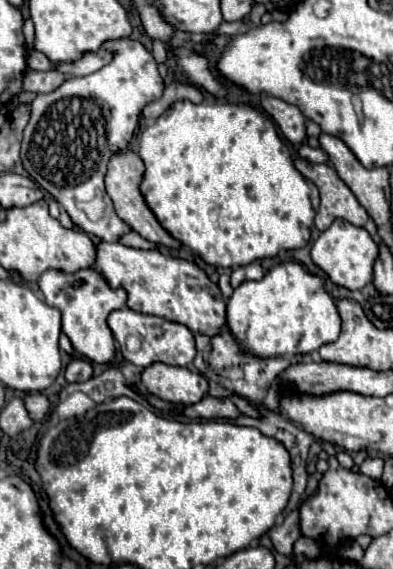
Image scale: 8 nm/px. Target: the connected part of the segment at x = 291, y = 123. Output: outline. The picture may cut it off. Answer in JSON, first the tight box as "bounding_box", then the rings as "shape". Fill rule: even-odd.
{"bounding_box":[261,95,305,143],"shape":[[[261,95],[261,107],[267,115],[271,115],[271,119],[279,125],[281,133],[291,143],[303,143],[303,139],[305,139],[305,117],[295,105],[289,105],[289,103],[285,103],[277,97],[271,97],[271,95]]]}

